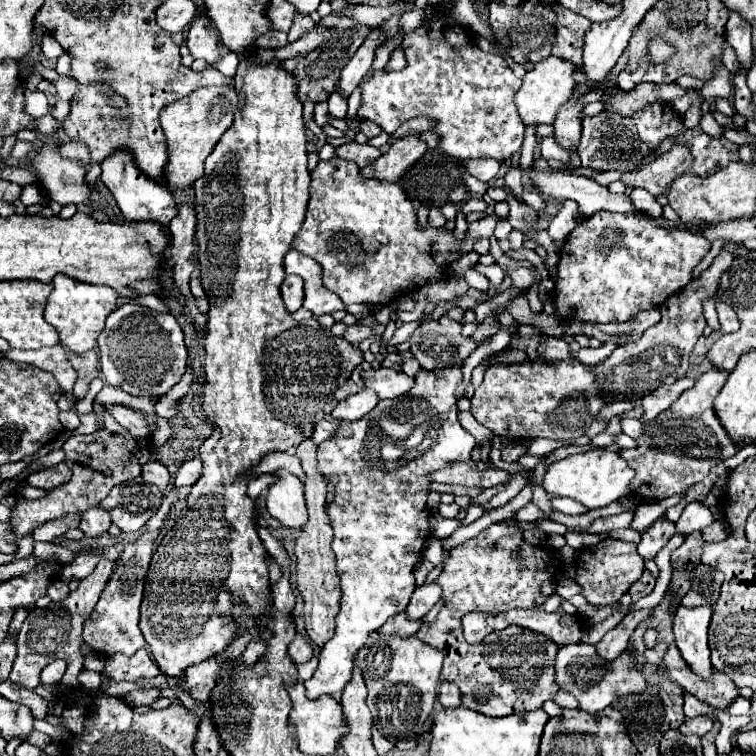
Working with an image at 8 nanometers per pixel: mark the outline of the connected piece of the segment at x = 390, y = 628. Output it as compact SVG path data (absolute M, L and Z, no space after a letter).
M400 613L400 615L396 615L394 619L388 619L380 629L378 629L378 633L382 633L382 635L398 635L398 637L410 637L410 635L414 635L418 629L420 629L420 625L422 625L422 621L410 621L410 619L406 619L406 613Z

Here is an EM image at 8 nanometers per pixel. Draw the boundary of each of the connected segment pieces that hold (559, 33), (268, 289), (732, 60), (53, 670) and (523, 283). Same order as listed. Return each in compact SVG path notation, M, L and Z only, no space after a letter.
M560 5L552 7L558 15L558 25L556 25L556 45L552 47L552 55L566 59L576 65L574 71L574 81L578 83L590 83L584 73L584 63L582 63L582 47L584 47L584 35L590 29L590 21L582 15L572 13L570 9L564 9Z
M242 61L238 65L238 71L234 75L234 87L238 91L238 111L234 113L234 123L230 125L230 129L222 135L222 139L216 143L214 151L208 155L206 159L206 175L202 175L202 179L198 179L198 183L194 183L194 191L196 191L196 241L198 241L198 265L200 265L200 279L202 279L202 287L206 291L206 297L210 299L210 311L208 311L208 327L206 327L206 337L204 337L204 351L206 351L206 383L204 383L204 401L202 401L202 409L206 413L206 421L210 421L212 425L212 435L202 443L200 447L200 459L202 459L202 475L200 479L192 485L190 497L188 497L188 505L180 511L180 517L176 519L176 523L168 529L168 533L162 537L156 553L152 555L150 561L150 571L146 575L146 587L144 587L144 599L142 599L142 607L140 607L140 627L142 627L142 635L146 639L146 643L150 645L150 651L160 667L160 671L168 677L182 677L186 673L188 667L192 667L194 663L202 663L214 655L218 655L220 651L224 651L232 639L236 635L240 635L238 625L234 623L234 617L230 615L230 607L234 603L244 603L246 607L250 607L252 617L256 621L270 621L274 617L268 615L267 607L272 603L270 593L270 581L268 581L268 553L266 547L258 535L258 525L256 525L256 505L254 501L248 497L246 489L248 483L252 479L256 479L256 475L246 473L248 469L254 469L264 455L268 453L284 453L290 447L310 439L316 421L324 419L326 415L326 405L330 405L334 401L334 391L338 389L338 385L344 385L350 379L350 373L364 361L362 351L352 347L346 339L336 337L330 329L324 329L316 319L308 319L308 321L294 321L292 315L286 311L284 303L282 303L282 295L280 295L280 285L286 277L284 271L284 255L290 251L290 241L294 241L296 231L302 227L304 223L304 213L306 213L306 205L308 205L308 185L310 185L310 171L306 167L306 135L304 135L304 121L302 121L302 103L296 99L296 81L294 77L286 75L286 71L282 71L278 67L278 63L270 63L264 67L256 67L250 65L246 61Z
M725 42L724 53L722 55L722 62L724 63L724 65L726 65L726 68L732 74L738 71L739 62L737 60L736 53L734 49L727 42Z
M56 661L56 663L50 663L44 671L42 671L42 683L52 683L52 685L56 685L56 683L60 683L60 679L62 679L62 675L64 675L64 671L66 671L66 661Z
M520 267L520 269L512 271L512 273L510 273L510 277L512 277L512 285L514 285L514 287L524 289L524 293L528 291L528 287L530 287L530 285L532 285L532 281L534 281L532 271L530 271L530 269L526 269L526 267Z

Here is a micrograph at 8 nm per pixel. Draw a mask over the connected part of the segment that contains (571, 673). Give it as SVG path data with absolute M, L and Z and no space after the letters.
M576 643L560 647L554 661L554 677L562 691L568 691L574 695L580 703L580 707L588 713L596 713L618 701L626 695L638 695L638 691L646 691L646 677L642 675L642 669L634 665L634 651L630 651L630 645L626 651L614 659L614 663L602 663L598 659L596 645L590 643Z

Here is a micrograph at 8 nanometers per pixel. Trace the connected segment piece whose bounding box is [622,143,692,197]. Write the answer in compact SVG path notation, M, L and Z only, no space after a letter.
M674 143L670 151L656 157L648 167L640 171L624 173L622 181L626 187L642 187L654 197L668 191L670 183L678 177L688 173L692 167L692 155L686 143Z

